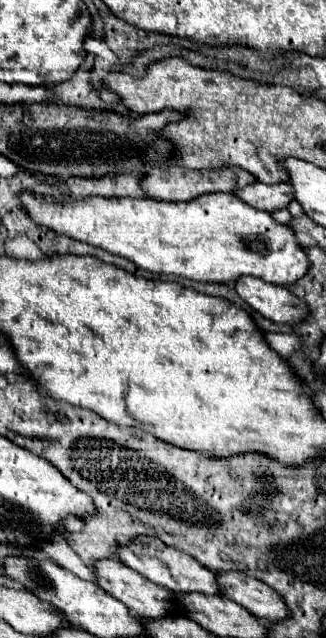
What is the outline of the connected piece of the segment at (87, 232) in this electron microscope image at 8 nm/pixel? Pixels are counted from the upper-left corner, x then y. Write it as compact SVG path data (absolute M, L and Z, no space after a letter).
M22 192L22 204L38 224L46 224L58 234L66 234L74 240L88 242L106 252L122 256L136 266L156 272L156 274L174 274L198 282L236 282L240 276L256 276L270 284L288 286L294 284L310 268L310 260L304 248L298 244L294 230L286 224L280 224L272 218L270 212L256 210L236 198L234 194L202 194L190 202L162 202L152 198L82 198L76 202L48 202L34 194Z

